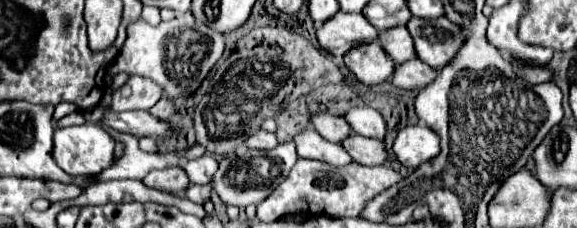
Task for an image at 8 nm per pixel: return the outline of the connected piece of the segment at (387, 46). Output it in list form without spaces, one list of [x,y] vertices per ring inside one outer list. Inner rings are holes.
[[[404,25],[380,31],[378,33],[378,41],[380,41],[382,49],[390,55],[390,59],[394,59],[396,65],[416,57],[412,37],[410,37],[410,33],[408,33],[408,29]]]

